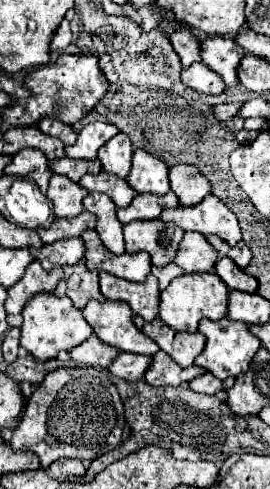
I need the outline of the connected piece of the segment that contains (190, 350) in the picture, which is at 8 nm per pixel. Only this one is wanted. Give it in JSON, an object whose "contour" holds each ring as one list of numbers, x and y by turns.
{"contour":[[135,317,133,323,147,337,151,337,159,345,159,349,163,349,167,355,171,355,171,359,175,363,179,363,181,367,193,365,195,357,205,347,205,337,199,331,197,333,181,333,181,331,175,331,169,325,165,325,159,317,155,321,151,321,151,323,143,321,141,317]]}

